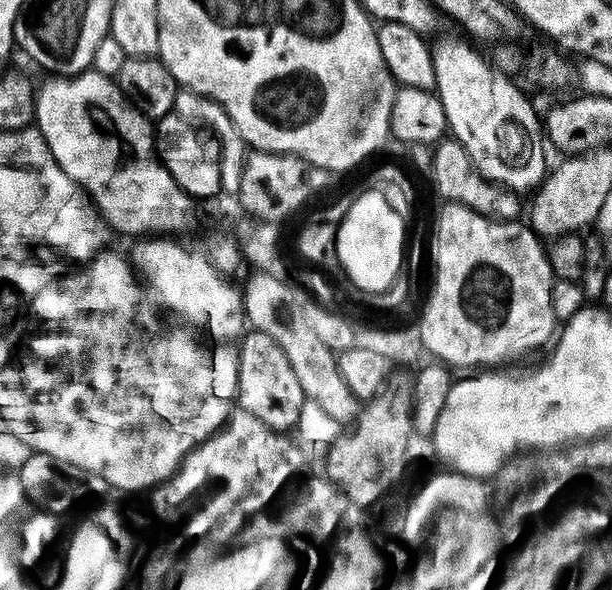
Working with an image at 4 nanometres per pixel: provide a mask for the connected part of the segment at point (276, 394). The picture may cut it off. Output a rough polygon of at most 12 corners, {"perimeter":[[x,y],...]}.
{"perimeter":[[239,341],[236,404],[296,430],[307,398],[279,343]]}

